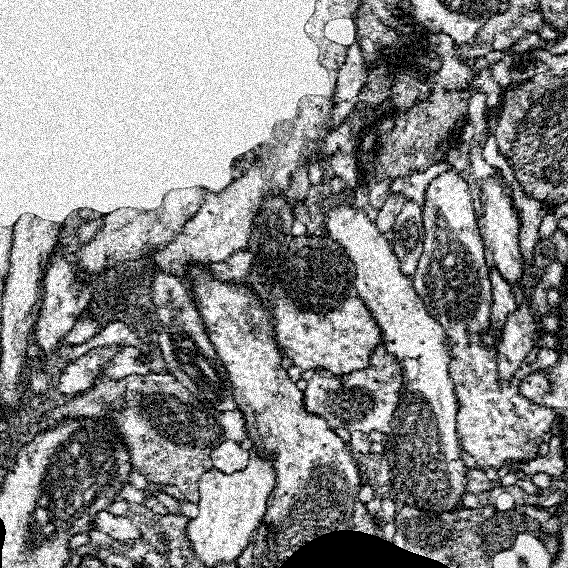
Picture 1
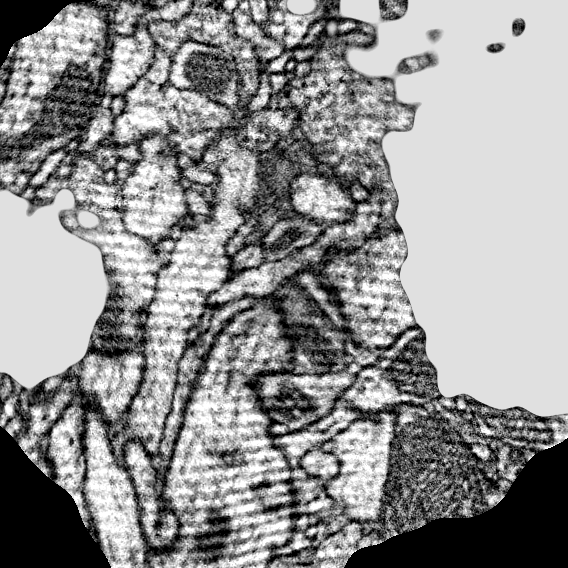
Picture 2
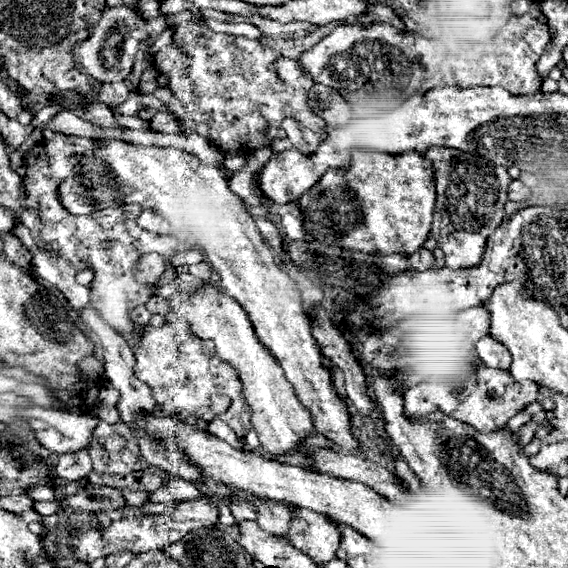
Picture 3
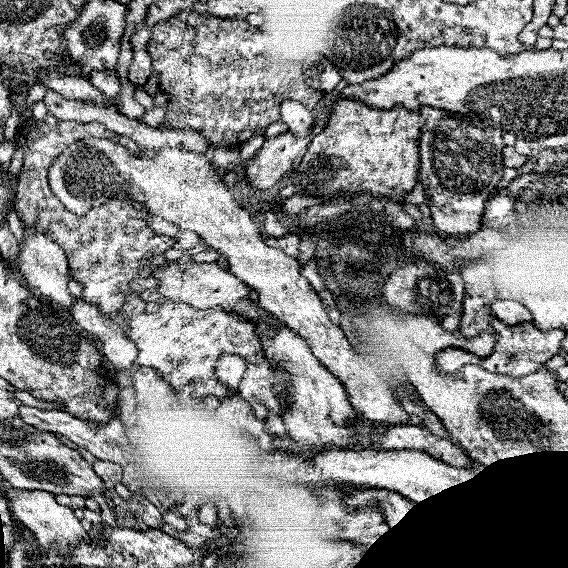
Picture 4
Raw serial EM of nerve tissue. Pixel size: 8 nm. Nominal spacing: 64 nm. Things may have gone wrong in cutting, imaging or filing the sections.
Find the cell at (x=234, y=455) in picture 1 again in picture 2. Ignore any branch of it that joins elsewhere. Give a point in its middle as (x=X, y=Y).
(x=316, y=463)

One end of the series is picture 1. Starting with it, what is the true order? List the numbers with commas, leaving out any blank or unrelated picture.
1, 3, 4, 2

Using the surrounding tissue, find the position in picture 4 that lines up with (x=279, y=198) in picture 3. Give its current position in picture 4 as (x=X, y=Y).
(x=271, y=180)

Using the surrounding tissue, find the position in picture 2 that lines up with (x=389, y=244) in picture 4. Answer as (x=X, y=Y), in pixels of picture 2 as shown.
(x=297, y=361)

